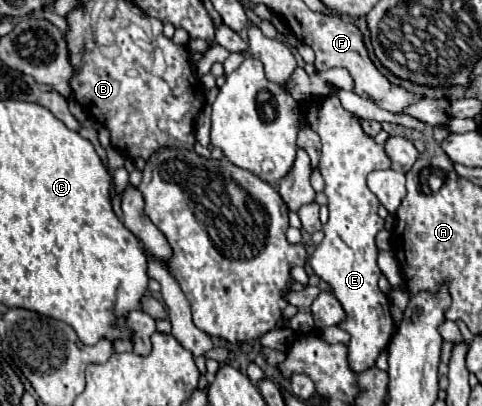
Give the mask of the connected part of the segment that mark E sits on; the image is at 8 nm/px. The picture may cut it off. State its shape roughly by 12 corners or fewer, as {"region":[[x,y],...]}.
{"region":[[333,93],[305,107],[329,199],[309,263],[351,335],[355,373],[395,323],[379,289],[379,199],[391,159]]}

